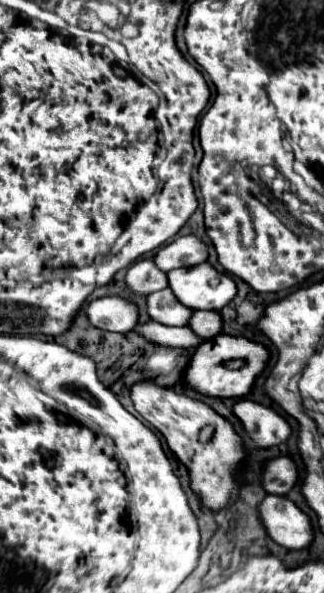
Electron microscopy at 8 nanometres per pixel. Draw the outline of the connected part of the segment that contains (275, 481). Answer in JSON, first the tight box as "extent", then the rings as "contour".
{"extent":[262,457,298,495],"contour":[[[276,457],[268,461],[262,469],[264,487],[274,495],[288,495],[292,487],[298,483],[298,465],[290,457]]]}

